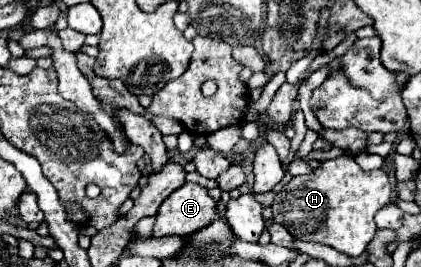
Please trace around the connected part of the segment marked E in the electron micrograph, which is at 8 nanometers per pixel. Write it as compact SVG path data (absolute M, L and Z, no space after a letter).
M184 183L162 201L154 223L154 237L184 237L212 223L214 217L216 201L208 195L208 189L198 183Z

